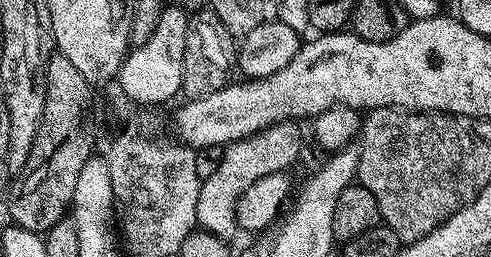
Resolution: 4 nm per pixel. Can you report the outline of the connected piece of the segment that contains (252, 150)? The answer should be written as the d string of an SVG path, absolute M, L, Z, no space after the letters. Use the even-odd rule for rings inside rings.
M296 121L280 122L249 138L230 142L222 149L219 168L204 178L199 188L197 226L202 231L224 240L229 240L233 233L238 233L237 205L241 197L257 180L263 180L263 176L288 171L288 166L300 156L301 130L297 126L300 125Z

